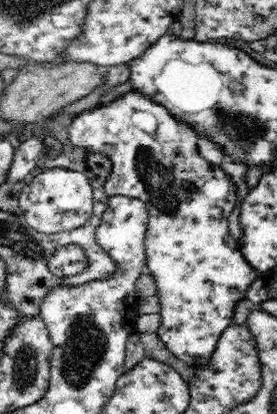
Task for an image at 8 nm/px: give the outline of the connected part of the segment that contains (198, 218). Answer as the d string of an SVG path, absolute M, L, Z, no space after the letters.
M139 91L123 94L114 99L112 102L95 106L93 109L85 110L73 114L73 118L67 129L68 139L71 145L79 146L91 153L98 153L109 157L112 161L111 175L107 178L103 191L108 198L113 196L125 196L141 200L148 211L148 227L145 238L146 251L146 271L152 276L156 283L156 293L160 299L159 315L161 316L161 325L158 327L159 339L167 346L167 349L178 359L185 361L185 364L191 368L205 367L212 361L213 354L216 353L217 343L220 341L220 335L225 329L232 325L233 312L235 304L245 299L247 291L257 277L259 271L252 264L247 263L244 255L239 250L239 241L231 234L228 226L228 215L232 212L237 201L237 190L231 178L219 167L223 158L227 156L223 144L201 136L197 132L197 127L192 120L179 120L177 116L167 107L163 107L149 96L145 96Z

